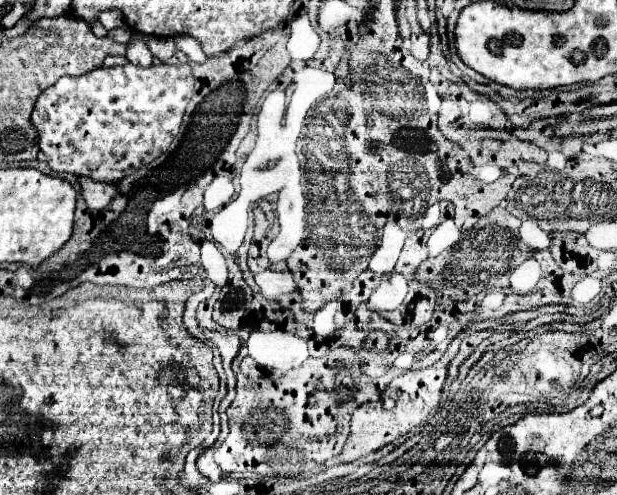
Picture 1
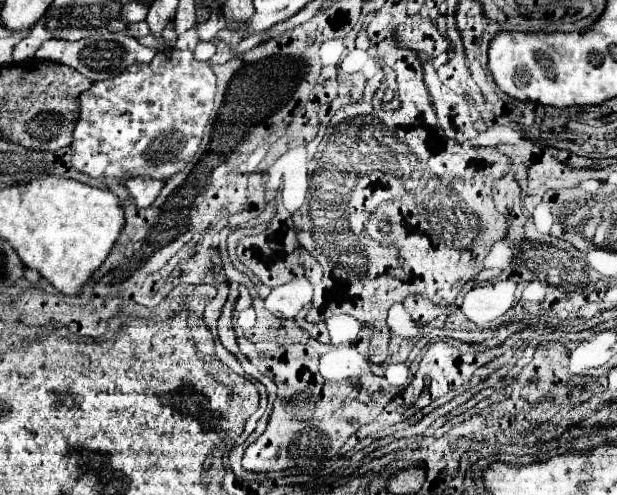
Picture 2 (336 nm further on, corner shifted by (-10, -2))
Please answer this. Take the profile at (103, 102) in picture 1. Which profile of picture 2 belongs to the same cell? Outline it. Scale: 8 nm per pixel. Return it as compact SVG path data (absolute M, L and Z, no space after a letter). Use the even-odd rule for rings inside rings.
M168 47L158 51L148 65L130 65L120 75L92 83L90 89L78 95L78 119L72 133L72 167L80 173L86 173L94 179L98 177L152 177L168 179L188 165L194 157L200 141L202 129L208 121L208 115L214 105L216 93L216 75L208 63L196 61L192 51L180 51Z

